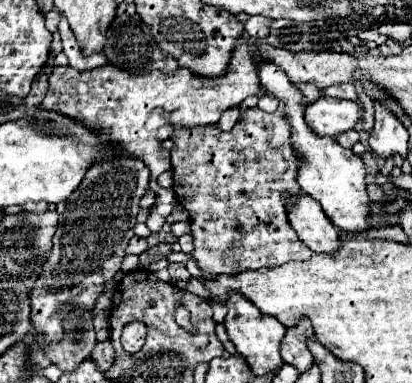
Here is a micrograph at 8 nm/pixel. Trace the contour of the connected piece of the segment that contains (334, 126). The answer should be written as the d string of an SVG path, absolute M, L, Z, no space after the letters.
M320 97L304 111L306 123L320 137L336 137L348 129L354 129L360 117L362 109L358 109L354 101L332 97Z

